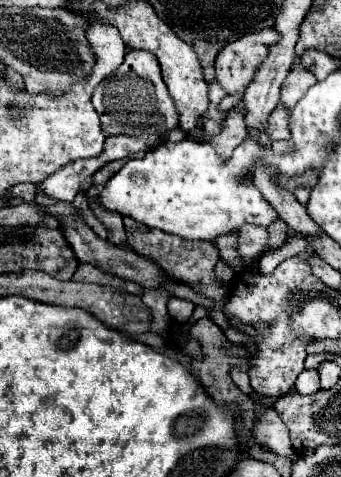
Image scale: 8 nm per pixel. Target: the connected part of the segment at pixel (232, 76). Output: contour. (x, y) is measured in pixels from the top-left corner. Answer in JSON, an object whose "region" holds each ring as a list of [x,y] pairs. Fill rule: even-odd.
{"region":[[[276,29],[254,31],[232,43],[228,43],[216,57],[216,81],[222,85],[226,95],[244,93],[252,83],[258,67],[266,59],[272,45],[280,41]]]}

